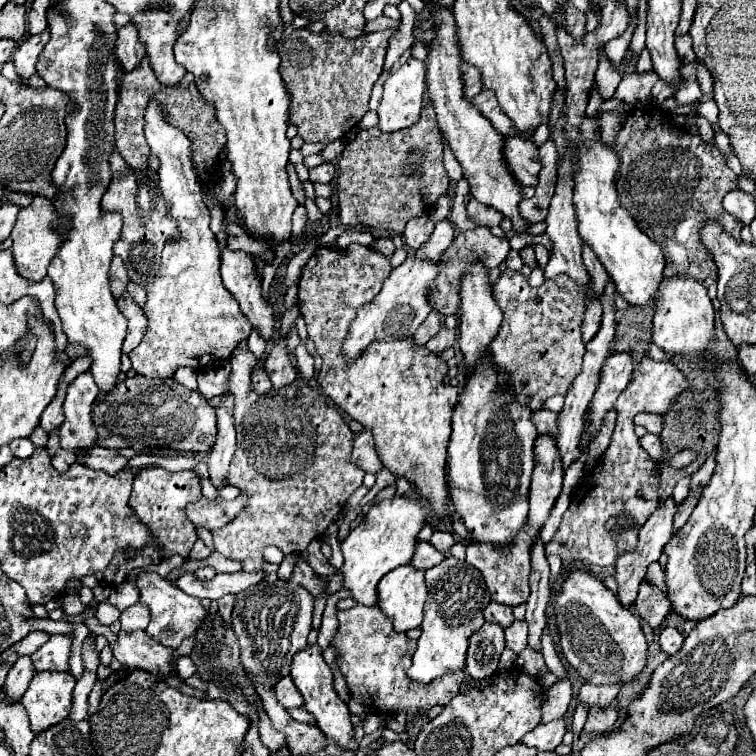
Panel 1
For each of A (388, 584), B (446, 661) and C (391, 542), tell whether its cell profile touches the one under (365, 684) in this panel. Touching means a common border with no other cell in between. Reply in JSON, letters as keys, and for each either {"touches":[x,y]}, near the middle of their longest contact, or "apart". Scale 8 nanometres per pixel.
{"A":{"touches":[390,619]},"B":{"touches":[433,679]},"C":{"touches":[367,605]}}

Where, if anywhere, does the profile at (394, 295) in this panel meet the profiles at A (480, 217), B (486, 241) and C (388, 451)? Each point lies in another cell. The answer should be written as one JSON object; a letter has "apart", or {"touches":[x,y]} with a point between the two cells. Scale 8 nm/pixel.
{"A":"apart","B":{"touches":[431,286]},"C":{"touches":[374,340]}}

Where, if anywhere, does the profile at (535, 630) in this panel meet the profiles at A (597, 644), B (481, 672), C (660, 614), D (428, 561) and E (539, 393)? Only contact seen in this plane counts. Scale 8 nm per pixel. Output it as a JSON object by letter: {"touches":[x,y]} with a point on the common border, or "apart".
{"A":{"touches":[551,598]},"B":"apart","C":"apart","D":"apart","E":"apart"}

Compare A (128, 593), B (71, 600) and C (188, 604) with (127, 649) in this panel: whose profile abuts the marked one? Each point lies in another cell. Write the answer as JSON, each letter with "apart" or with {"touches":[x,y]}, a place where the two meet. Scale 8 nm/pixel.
{"A":"apart","B":"apart","C":{"touches":[157,641]}}

